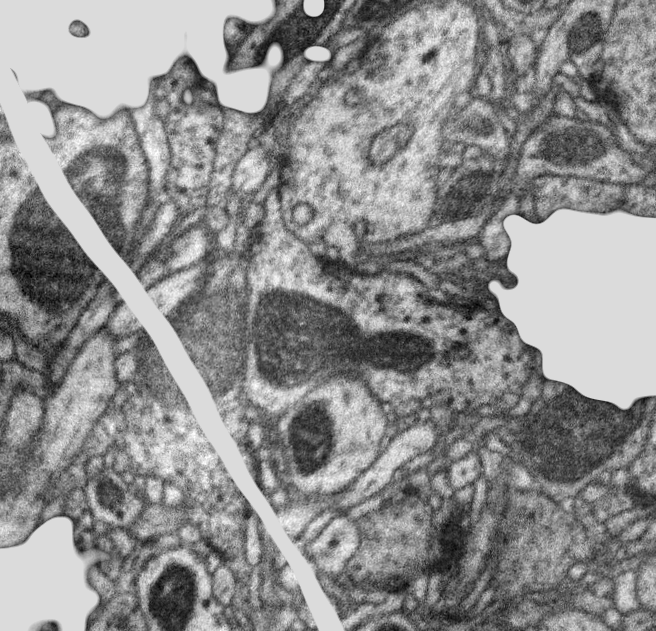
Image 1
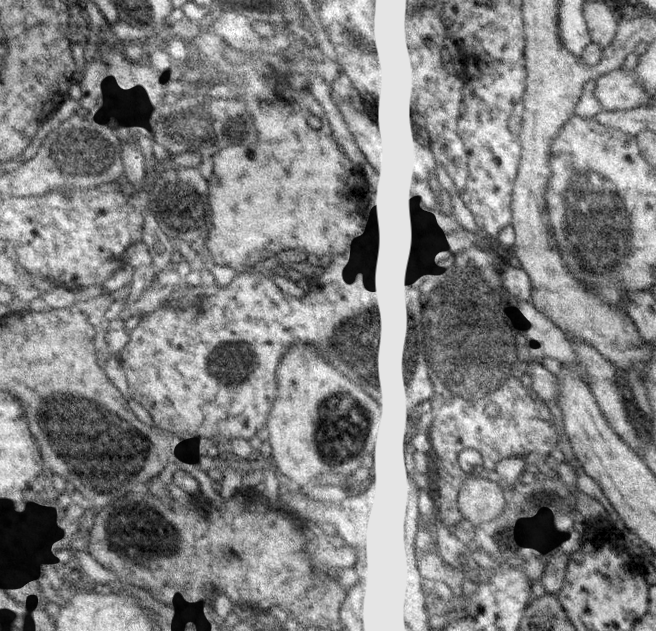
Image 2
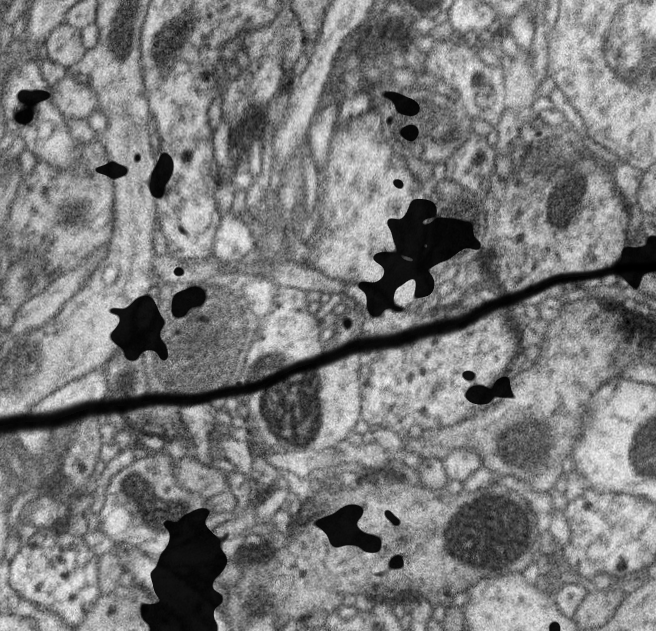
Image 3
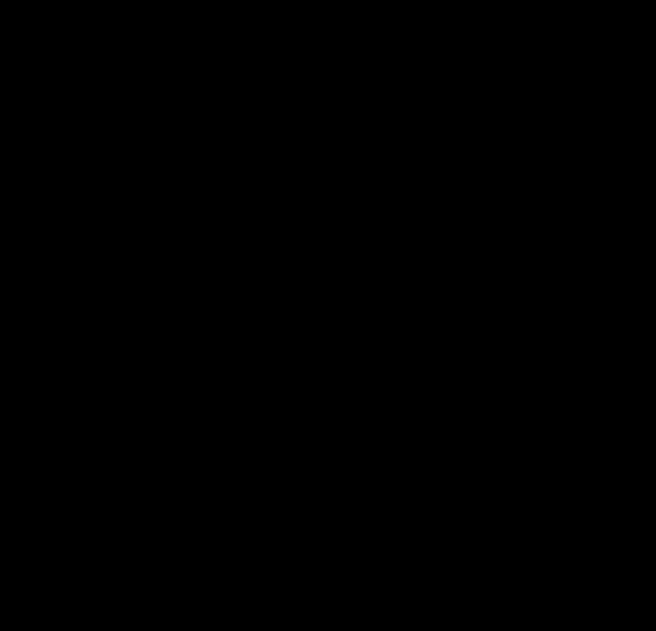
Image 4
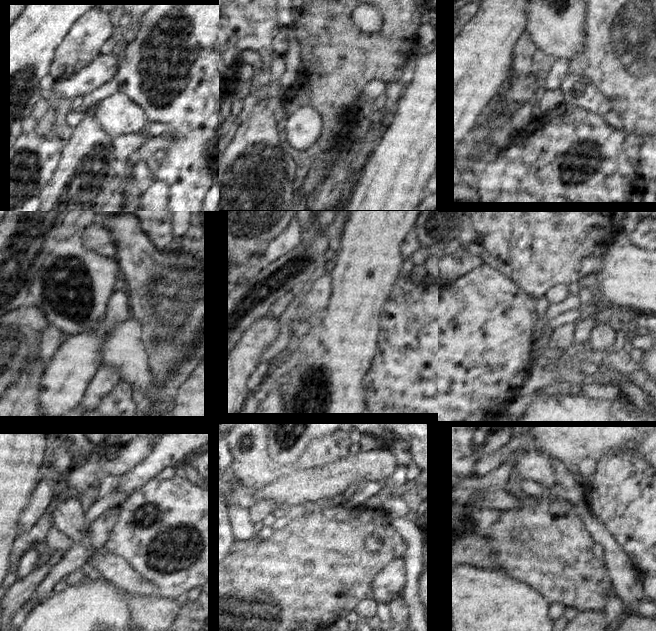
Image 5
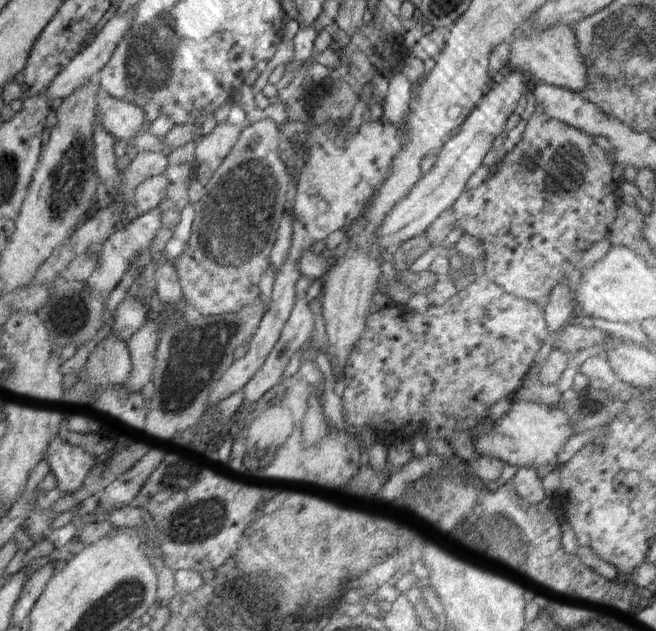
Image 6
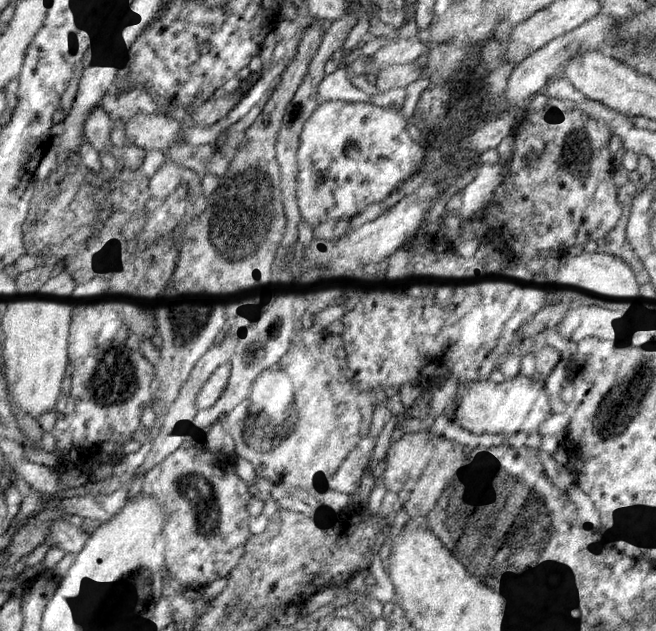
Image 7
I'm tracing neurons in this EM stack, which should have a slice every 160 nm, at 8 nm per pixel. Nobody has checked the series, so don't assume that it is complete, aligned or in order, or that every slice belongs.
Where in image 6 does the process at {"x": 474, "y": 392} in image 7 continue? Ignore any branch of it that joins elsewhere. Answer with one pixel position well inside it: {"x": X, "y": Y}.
{"x": 531, "y": 435}

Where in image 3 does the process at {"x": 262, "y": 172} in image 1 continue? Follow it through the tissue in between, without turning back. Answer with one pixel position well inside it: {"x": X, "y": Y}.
{"x": 349, "y": 12}

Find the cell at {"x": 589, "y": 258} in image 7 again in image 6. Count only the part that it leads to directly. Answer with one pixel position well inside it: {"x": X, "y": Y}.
{"x": 623, "y": 286}

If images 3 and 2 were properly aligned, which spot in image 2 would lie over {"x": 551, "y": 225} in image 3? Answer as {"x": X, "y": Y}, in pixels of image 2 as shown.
{"x": 87, "y": 214}

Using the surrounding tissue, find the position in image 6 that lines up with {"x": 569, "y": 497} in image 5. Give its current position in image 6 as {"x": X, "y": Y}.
{"x": 543, "y": 507}

